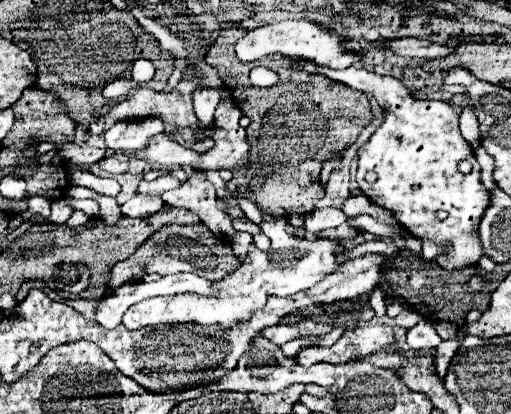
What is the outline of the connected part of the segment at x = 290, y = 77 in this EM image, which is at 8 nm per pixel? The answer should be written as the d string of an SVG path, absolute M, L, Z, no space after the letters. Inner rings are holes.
M239 24L221 30L205 58L205 62L217 70L223 84L231 90L239 110L251 118L251 124L247 126L251 168L253 178L261 178L261 186L253 192L245 190L245 186L239 186L241 194L261 204L261 208L275 216L309 214L313 212L315 202L325 196L323 184L319 182L323 162L351 146L361 130L373 120L369 100L363 92L351 90L319 74L307 74L305 70L295 68L291 70L289 58L279 54L265 56L251 64L277 72L277 84L271 88L253 88L249 84L249 64L241 62L233 50L243 32L245 30L239 28Z

